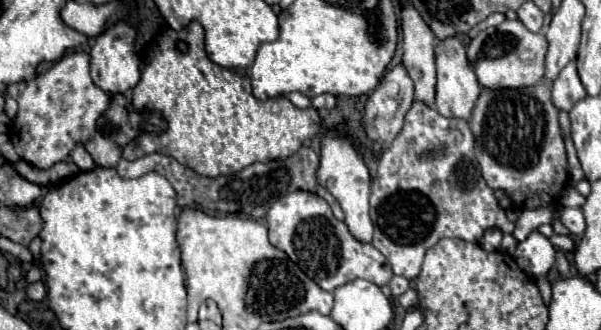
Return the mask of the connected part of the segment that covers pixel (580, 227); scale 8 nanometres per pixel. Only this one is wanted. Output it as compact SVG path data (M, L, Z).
M563 207L561 221L571 231L571 235L583 235L583 231L585 231L585 219L583 219L583 211L581 209Z

